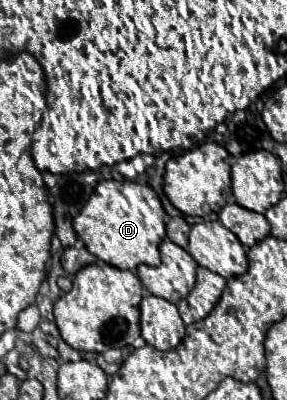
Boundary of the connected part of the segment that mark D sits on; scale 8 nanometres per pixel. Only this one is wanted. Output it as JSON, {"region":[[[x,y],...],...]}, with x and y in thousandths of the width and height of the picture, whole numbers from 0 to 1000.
{"region":[[[348,453],[307,508],[258,548],[258,578],[293,603],[300,623],[355,648],[362,658],[474,678],[481,663],[557,663],[551,613],[578,593],[571,558],[571,518],[544,488],[544,478],[516,463],[488,463],[474,453]]]}

